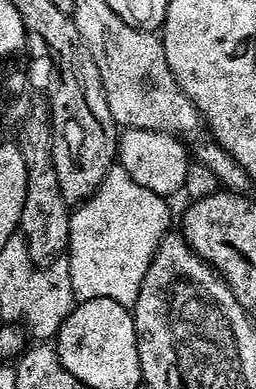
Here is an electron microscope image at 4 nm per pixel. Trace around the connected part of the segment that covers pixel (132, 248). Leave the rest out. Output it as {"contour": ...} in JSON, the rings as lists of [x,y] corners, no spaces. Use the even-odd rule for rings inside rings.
{"contour":[[[115,162],[110,172],[100,182],[94,193],[70,212],[70,239],[68,259],[70,263],[71,286],[79,301],[92,298],[112,298],[112,302],[132,306],[138,297],[140,282],[144,278],[150,258],[158,249],[158,243],[167,235],[166,223],[170,212],[166,209],[167,197],[146,189],[134,182],[122,165]]]}

